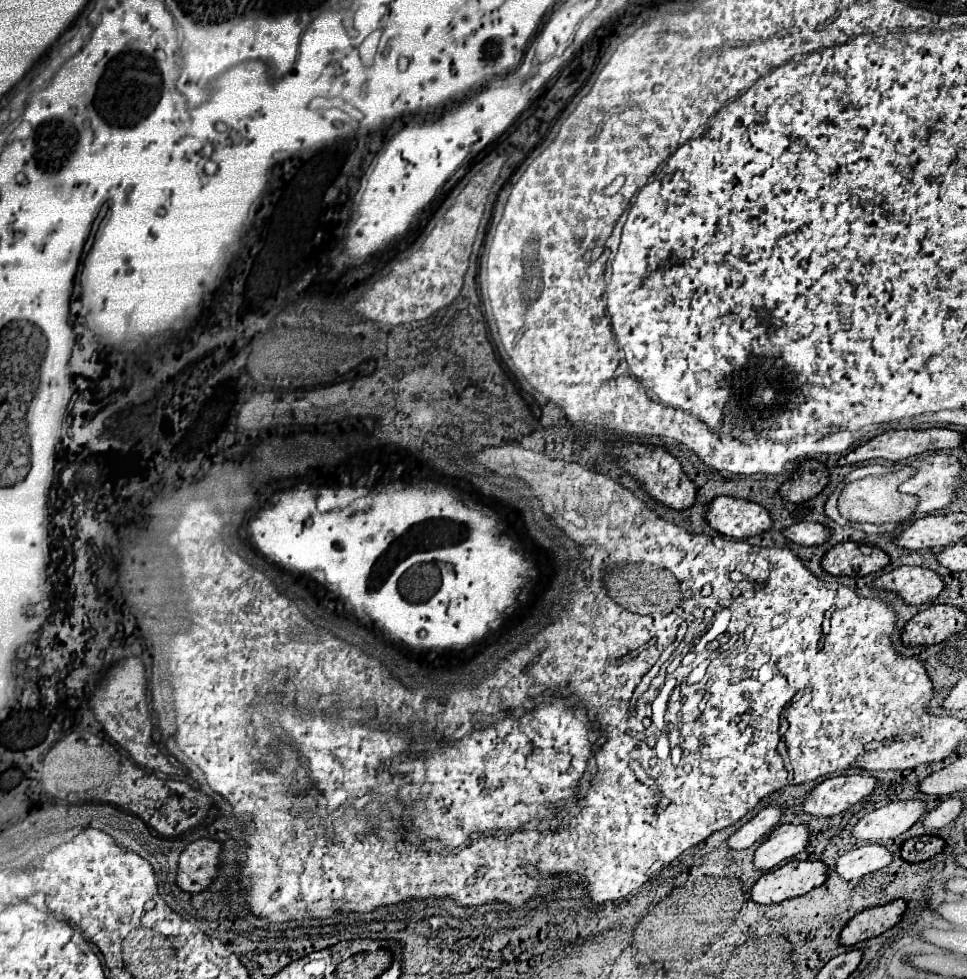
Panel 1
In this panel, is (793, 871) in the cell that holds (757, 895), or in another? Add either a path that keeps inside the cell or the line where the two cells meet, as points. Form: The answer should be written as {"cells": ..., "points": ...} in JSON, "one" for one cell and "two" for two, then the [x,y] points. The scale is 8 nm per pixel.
{"cells":"one","points":[[782,881]]}

